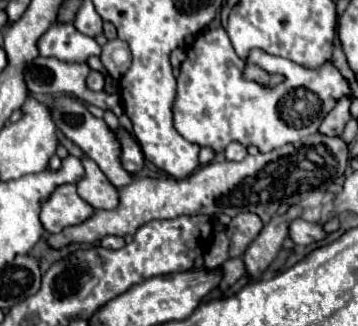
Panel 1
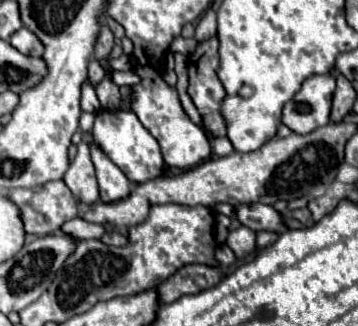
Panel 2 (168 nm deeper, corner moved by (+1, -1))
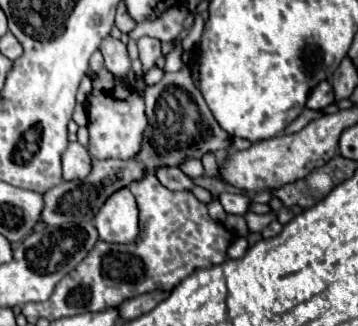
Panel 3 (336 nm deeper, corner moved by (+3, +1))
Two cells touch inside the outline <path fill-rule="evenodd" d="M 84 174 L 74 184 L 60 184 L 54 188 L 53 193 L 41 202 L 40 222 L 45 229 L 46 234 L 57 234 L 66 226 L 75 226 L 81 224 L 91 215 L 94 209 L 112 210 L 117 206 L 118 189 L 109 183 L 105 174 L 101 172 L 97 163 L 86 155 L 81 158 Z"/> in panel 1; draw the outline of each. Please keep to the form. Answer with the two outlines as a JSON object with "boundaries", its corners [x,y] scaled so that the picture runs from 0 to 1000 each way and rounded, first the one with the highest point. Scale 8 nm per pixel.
{"boundaries":[[[[240,475],[226,485],[235,534],[212,558],[221,601],[263,641],[313,644],[327,632],[330,580],[304,561],[271,500]]],[[[168,564],[117,613],[112,681],[128,718],[159,718],[184,693],[226,687],[260,647],[263,638],[221,601],[212,567]]]]}

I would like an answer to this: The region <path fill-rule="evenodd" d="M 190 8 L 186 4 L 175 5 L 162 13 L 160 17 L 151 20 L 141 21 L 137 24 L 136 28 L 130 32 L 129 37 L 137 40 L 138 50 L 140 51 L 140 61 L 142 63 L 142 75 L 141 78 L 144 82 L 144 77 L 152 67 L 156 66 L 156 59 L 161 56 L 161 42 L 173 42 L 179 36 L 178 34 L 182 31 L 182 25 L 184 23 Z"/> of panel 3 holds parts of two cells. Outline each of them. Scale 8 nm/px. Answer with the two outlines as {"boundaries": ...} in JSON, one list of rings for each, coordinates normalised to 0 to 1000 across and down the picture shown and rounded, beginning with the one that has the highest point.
{"boundaries":[[[[520,12],[489,15],[453,40],[447,52],[422,61],[394,64],[380,86],[363,98],[360,113],[374,123],[397,110],[419,110],[450,129],[483,129],[508,95],[514,71],[531,25]]],[[[397,110],[383,123],[385,153],[391,156],[391,187],[397,193],[394,239],[402,252],[402,236],[425,206],[436,202],[436,181],[450,172],[450,126],[427,120],[419,110]]]]}

